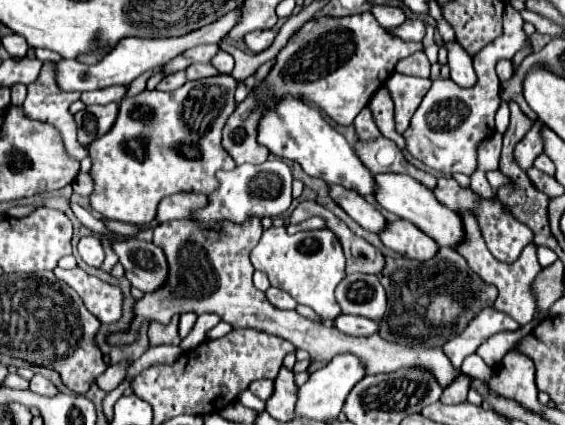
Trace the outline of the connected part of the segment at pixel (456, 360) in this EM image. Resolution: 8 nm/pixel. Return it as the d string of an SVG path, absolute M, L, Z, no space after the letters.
M484 308L460 336L454 336L442 346L442 352L448 356L448 360L452 360L452 366L460 370L462 360L468 354L474 354L478 346L484 344L490 336L504 332L504 330L516 332L518 328L520 324L516 324L516 320L512 320L508 314L498 312L494 308Z

